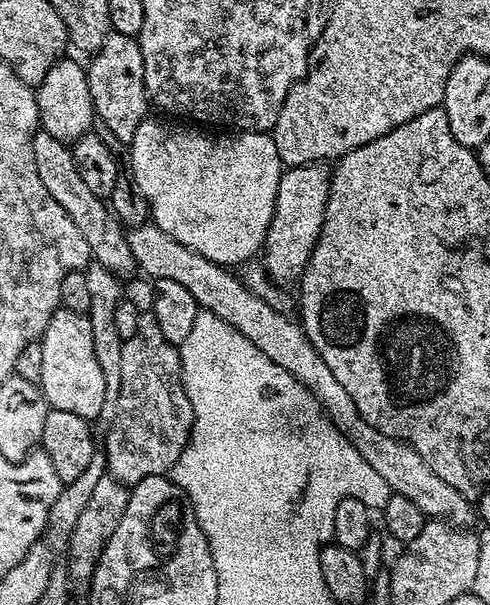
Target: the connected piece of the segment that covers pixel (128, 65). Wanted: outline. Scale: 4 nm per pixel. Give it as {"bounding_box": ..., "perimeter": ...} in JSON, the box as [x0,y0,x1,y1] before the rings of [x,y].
{"bounding_box":[86,33,150,144],"perimeter":[[[111,33],[106,36],[102,46],[91,55],[92,63],[87,63],[86,73],[90,84],[90,100],[93,115],[118,140],[130,144],[134,140],[134,132],[138,132],[138,124],[149,117],[150,99],[146,88],[146,76],[142,64],[142,48],[136,38],[125,34]]]}

